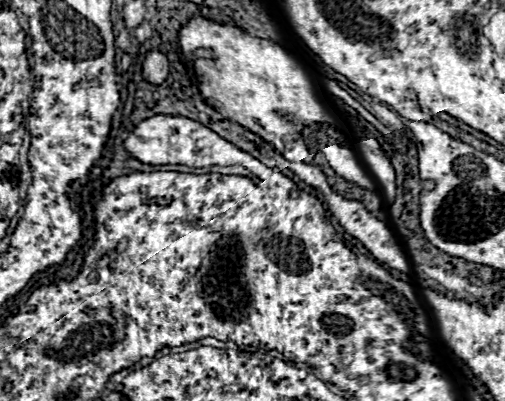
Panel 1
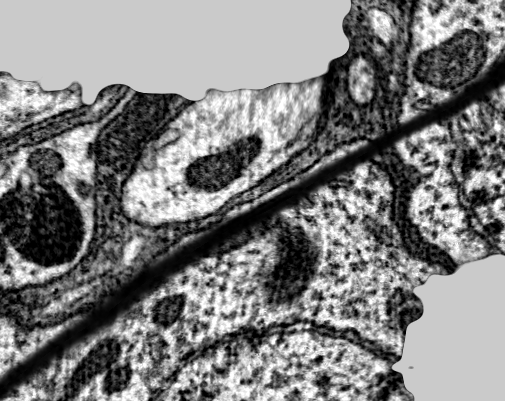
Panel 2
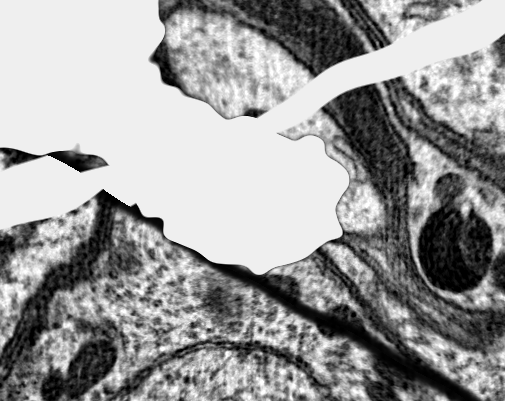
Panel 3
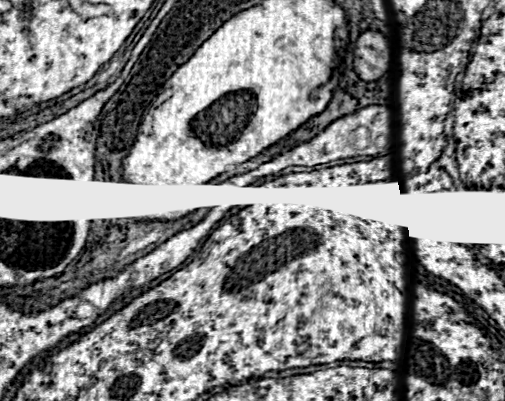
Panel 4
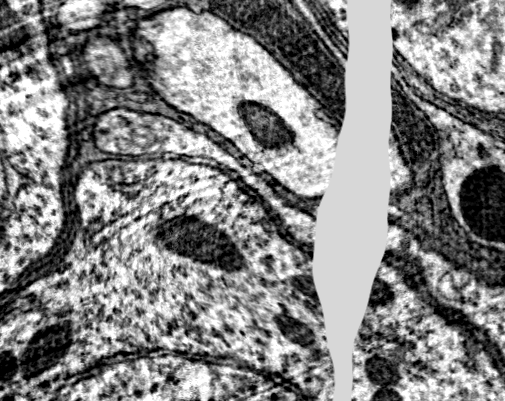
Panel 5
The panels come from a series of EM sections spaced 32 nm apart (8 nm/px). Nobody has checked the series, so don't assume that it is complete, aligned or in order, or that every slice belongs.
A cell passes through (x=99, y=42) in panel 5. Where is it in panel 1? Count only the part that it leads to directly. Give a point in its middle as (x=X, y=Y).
(x=154, y=65)

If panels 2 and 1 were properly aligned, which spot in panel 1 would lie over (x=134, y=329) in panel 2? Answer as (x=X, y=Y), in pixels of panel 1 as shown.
(x=375, y=334)

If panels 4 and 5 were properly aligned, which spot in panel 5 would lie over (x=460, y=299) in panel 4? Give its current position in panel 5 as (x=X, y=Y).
(x=23, y=285)

